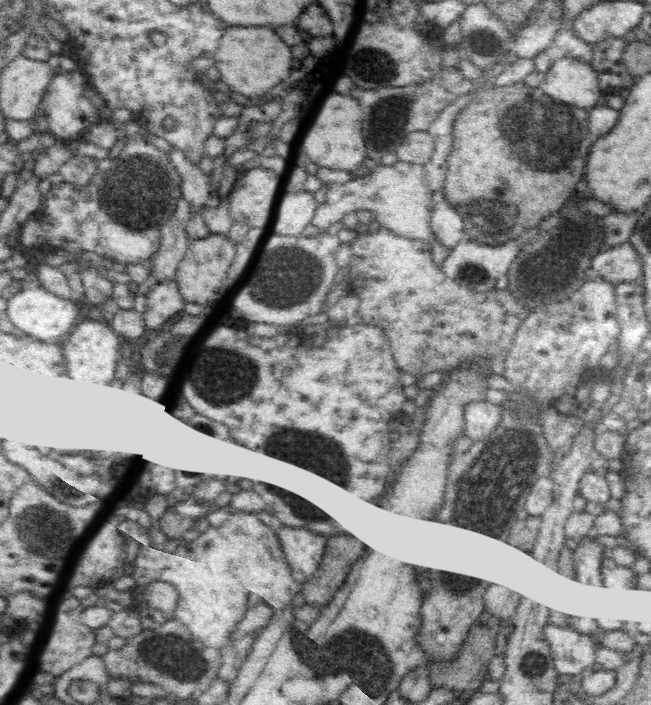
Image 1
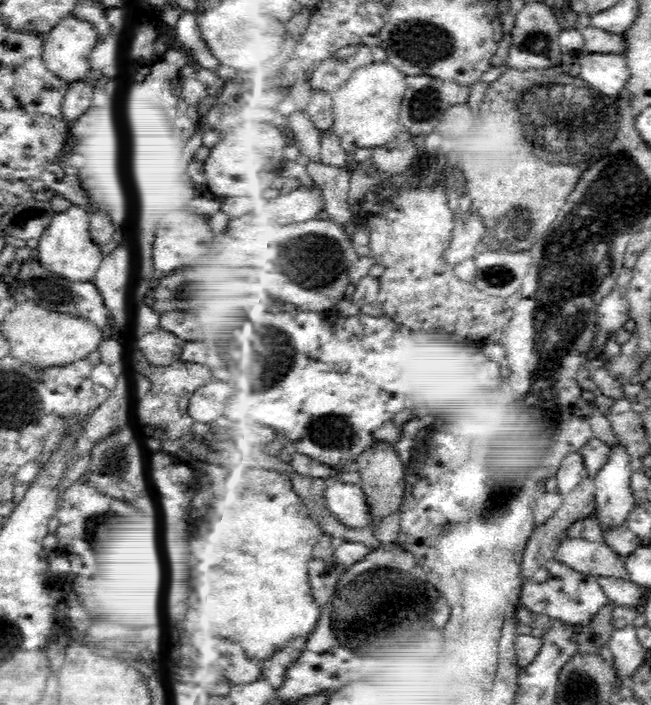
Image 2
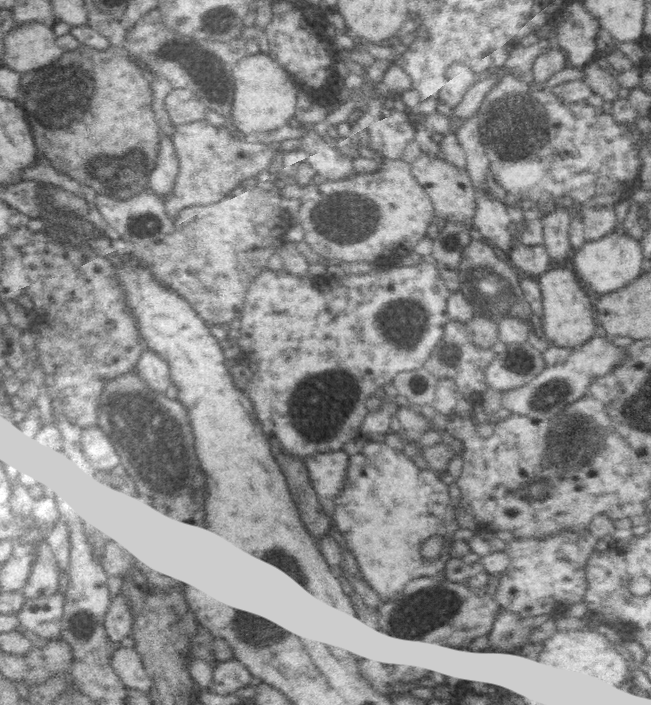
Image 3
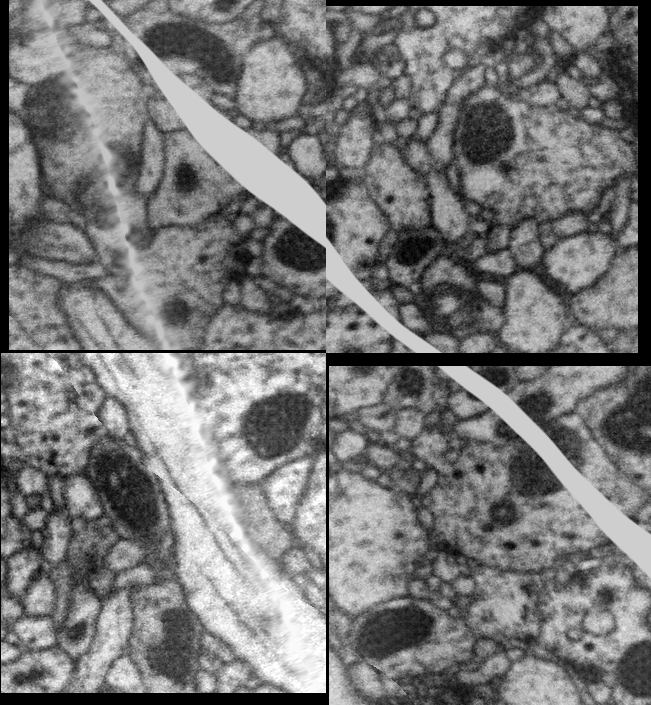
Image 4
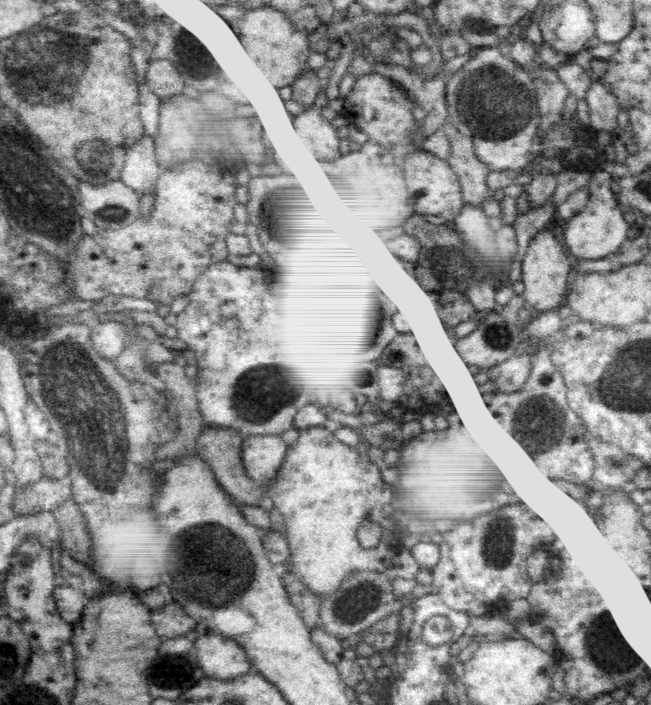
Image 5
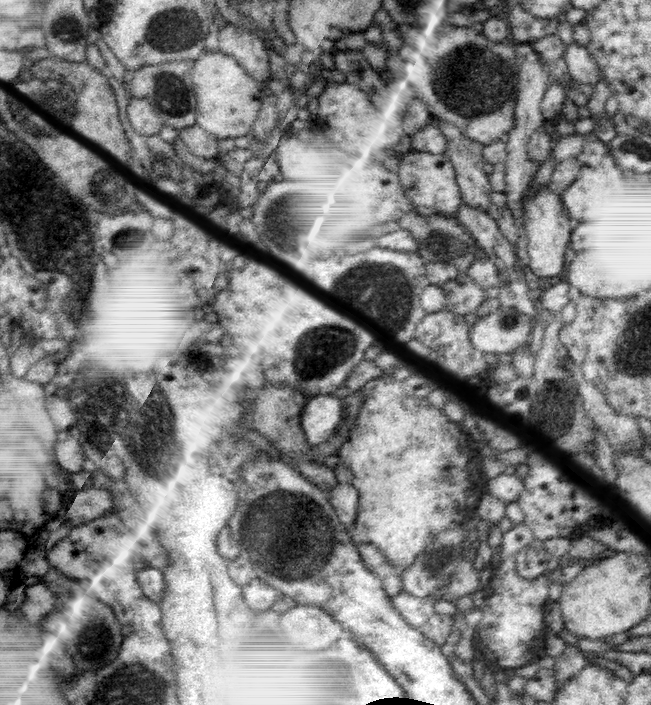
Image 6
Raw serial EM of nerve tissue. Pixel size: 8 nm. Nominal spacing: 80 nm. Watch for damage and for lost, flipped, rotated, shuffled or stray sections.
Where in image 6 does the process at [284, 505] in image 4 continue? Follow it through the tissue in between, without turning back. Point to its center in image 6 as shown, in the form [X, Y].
[322, 416]

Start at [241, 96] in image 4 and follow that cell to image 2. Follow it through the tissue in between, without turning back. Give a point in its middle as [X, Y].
[366, 106]

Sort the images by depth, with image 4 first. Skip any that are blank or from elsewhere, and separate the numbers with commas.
4, 3, 1, 5, 6, 2

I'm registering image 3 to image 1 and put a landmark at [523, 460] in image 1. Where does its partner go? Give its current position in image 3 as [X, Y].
[115, 407]

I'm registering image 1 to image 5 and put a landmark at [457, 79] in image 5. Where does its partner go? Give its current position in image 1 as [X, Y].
[174, 164]

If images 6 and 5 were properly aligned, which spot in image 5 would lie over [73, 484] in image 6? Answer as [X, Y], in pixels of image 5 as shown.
[31, 449]

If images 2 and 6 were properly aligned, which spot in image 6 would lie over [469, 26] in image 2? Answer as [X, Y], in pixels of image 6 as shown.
[128, 15]

